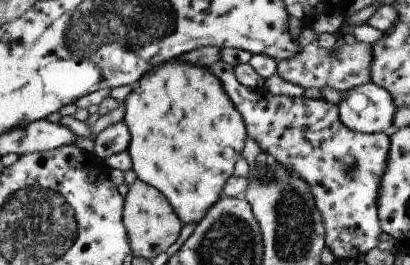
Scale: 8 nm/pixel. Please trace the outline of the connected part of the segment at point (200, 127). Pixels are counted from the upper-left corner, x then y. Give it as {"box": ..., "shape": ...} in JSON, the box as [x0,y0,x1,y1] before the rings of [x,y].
{"box":[123,59,249,224],"shape":[[[178,59],[169,60],[165,64],[159,64],[157,68],[153,68],[151,72],[145,74],[138,82],[138,87],[128,94],[123,102],[125,103],[126,110],[124,121],[129,126],[132,136],[128,152],[132,155],[133,169],[137,174],[137,178],[146,182],[149,186],[157,187],[157,190],[160,190],[169,199],[169,202],[172,202],[173,208],[180,215],[184,224],[189,224],[189,222],[198,224],[207,216],[209,209],[219,201],[221,192],[224,192],[229,179],[235,174],[237,160],[243,158],[243,148],[245,148],[245,142],[247,142],[247,137],[249,137],[244,115],[237,110],[237,106],[233,104],[232,98],[229,98],[229,94],[227,94],[227,90],[225,90],[225,86],[223,86],[220,78],[215,76],[210,68],[195,66],[195,64],[189,64],[189,62],[179,62]]]}

